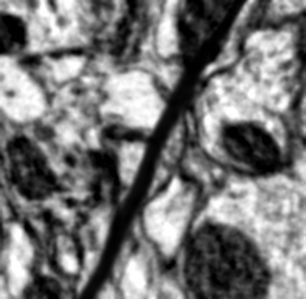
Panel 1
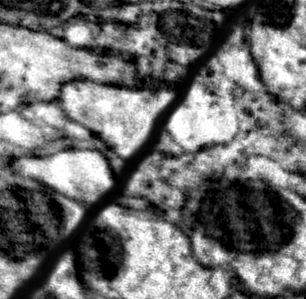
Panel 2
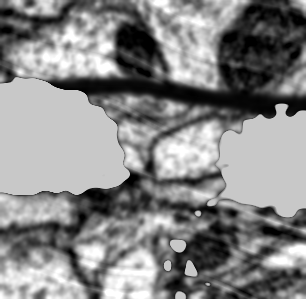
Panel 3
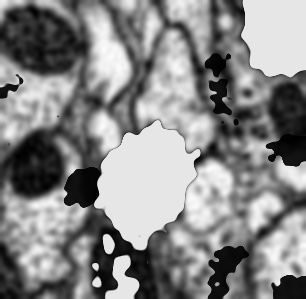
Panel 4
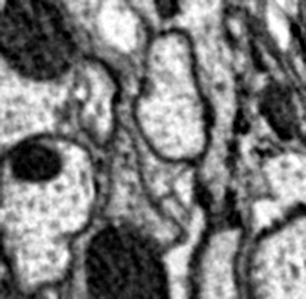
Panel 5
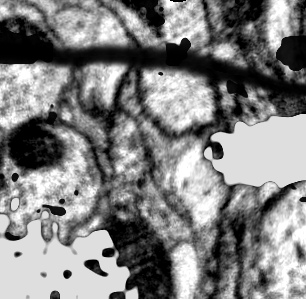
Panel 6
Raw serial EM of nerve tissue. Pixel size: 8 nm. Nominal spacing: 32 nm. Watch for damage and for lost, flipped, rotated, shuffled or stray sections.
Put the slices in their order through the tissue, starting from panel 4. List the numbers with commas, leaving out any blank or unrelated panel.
4, 2, 1, 6, 3, 5

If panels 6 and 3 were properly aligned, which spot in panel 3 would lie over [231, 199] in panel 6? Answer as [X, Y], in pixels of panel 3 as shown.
[94, 210]

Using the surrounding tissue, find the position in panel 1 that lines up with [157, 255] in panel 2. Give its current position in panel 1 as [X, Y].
[231, 97]

